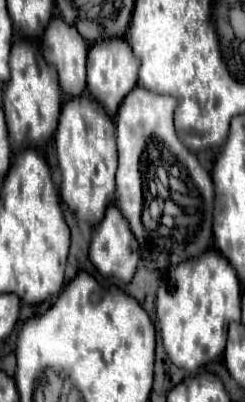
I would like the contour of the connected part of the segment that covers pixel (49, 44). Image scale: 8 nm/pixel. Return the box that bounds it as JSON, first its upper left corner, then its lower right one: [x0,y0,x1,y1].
[42,17,86,99]

